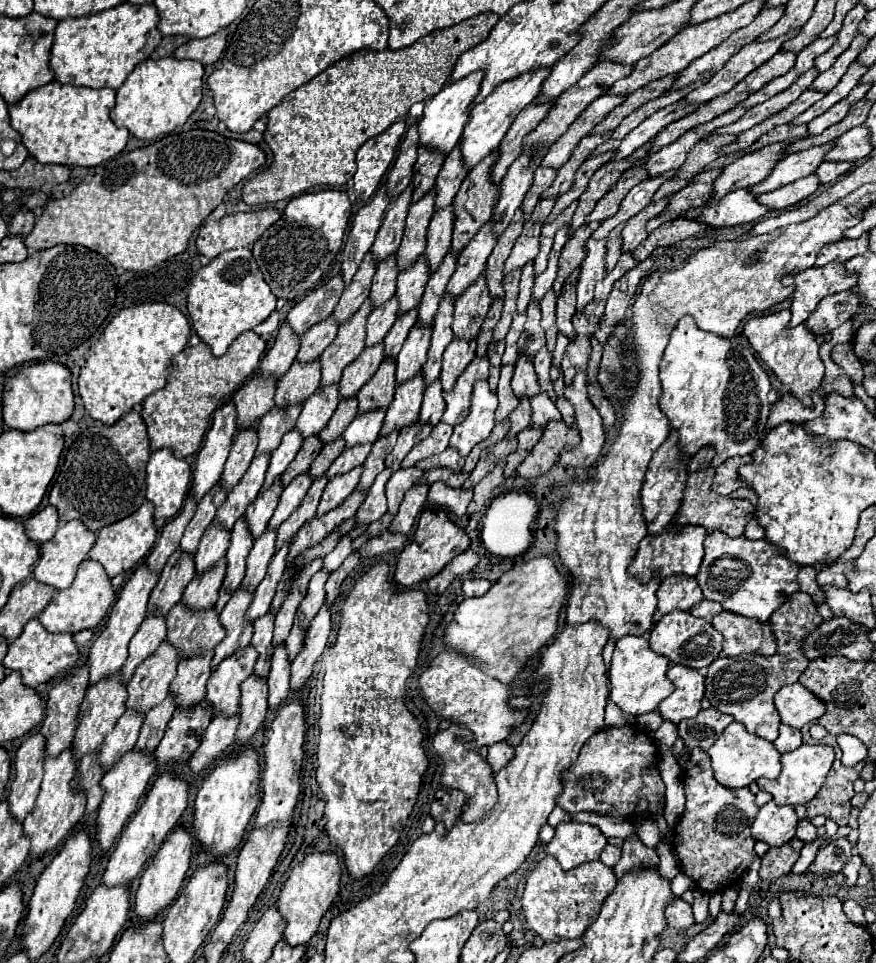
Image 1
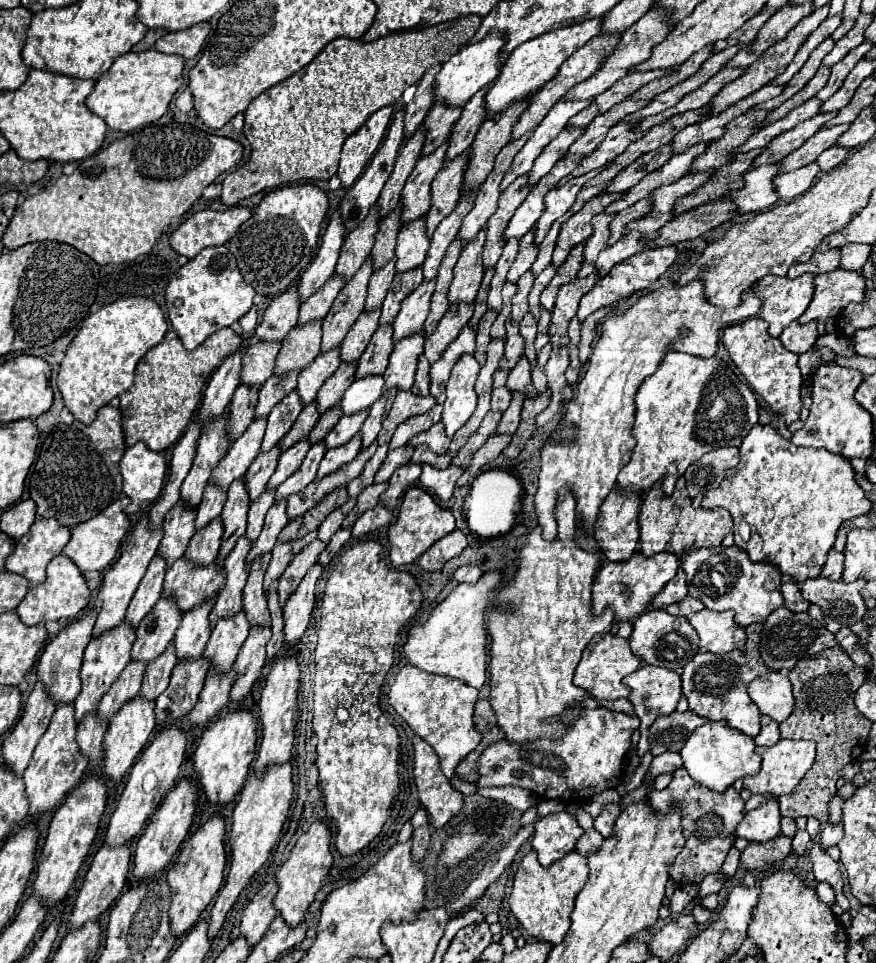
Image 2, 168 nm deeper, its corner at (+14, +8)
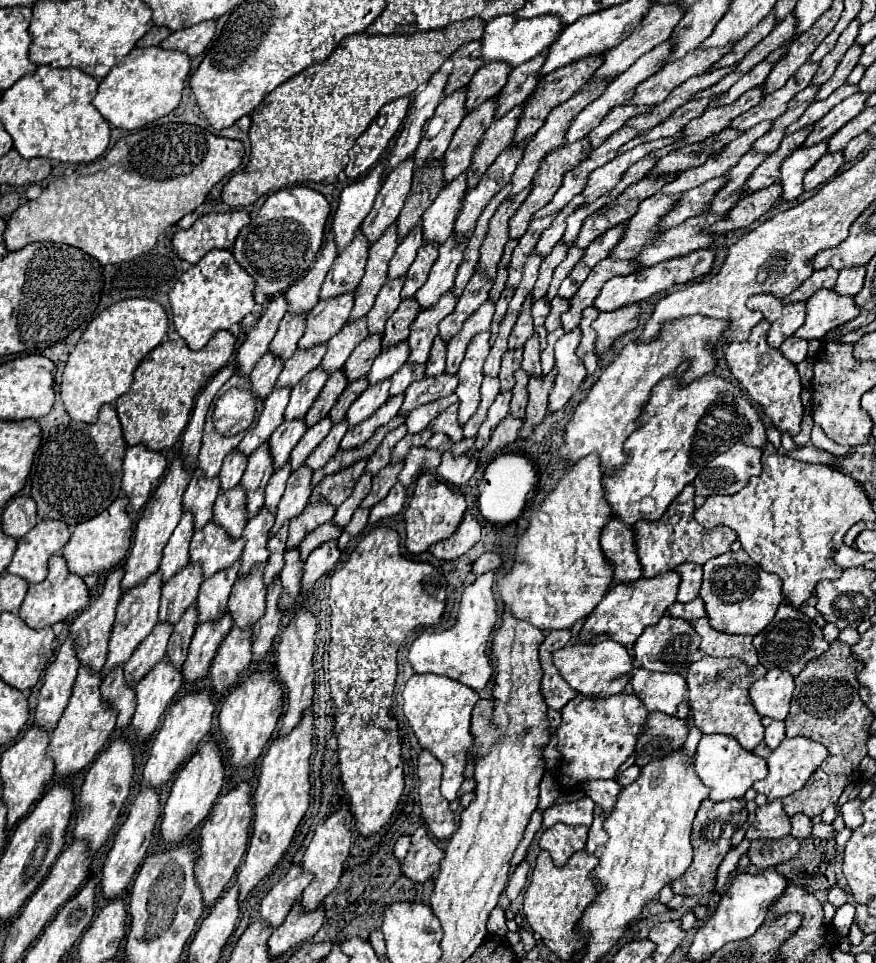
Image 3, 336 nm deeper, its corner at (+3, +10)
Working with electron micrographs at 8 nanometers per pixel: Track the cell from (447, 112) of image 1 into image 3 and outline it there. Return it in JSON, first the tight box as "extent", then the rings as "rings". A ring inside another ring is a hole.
{"extent":[476,15,564,67],"rings":[[[502,15],[502,17],[496,17],[490,23],[486,23],[482,47],[480,47],[480,53],[476,53],[476,57],[484,59],[486,63],[504,61],[504,63],[516,67],[524,61],[530,61],[544,49],[548,49],[548,45],[552,45],[552,41],[556,41],[556,37],[560,37],[562,29],[564,29],[564,25],[562,25],[560,17],[554,17],[554,15],[540,15],[540,17],[532,17],[532,19],[522,19],[516,15]]]}

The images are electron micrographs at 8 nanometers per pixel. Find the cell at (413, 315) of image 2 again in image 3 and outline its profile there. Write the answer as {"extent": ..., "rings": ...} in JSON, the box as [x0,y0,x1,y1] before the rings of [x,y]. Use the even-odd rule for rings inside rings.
{"extent":[416,235,468,309],"rings":[[[450,235],[442,245],[440,245],[440,255],[430,271],[428,281],[416,291],[416,299],[422,309],[432,307],[450,287],[454,285],[456,271],[460,261],[464,259],[464,247],[468,245],[468,239],[458,241],[456,235]]]}

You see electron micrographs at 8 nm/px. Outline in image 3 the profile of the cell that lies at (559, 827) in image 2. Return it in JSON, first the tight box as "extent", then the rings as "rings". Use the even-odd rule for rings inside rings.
{"extent":[540,823,586,867],"rings":[[[556,823],[542,833],[540,847],[552,855],[556,867],[562,867],[576,851],[582,851],[586,847],[586,835],[586,825]]]}

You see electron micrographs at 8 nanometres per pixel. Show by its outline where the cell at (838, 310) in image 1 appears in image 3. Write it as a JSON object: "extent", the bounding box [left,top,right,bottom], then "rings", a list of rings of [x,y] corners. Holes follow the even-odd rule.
{"extent":[780,337,808,363],"rings":[[[788,337],[782,345],[780,345],[780,353],[782,357],[786,357],[790,363],[800,363],[806,359],[806,349],[808,349],[808,341],[800,341],[798,337]]]}

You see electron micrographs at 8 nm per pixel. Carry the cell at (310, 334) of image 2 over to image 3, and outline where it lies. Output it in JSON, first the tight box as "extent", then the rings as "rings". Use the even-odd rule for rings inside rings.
{"extent":[298,289,356,349],"rings":[[[356,289],[350,293],[342,293],[338,297],[320,299],[306,319],[306,331],[298,341],[298,347],[310,349],[312,345],[330,341],[348,321],[350,311],[354,307],[354,295]]]}

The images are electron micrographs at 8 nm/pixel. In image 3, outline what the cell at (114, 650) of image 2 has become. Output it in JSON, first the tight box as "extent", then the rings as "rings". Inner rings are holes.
{"extent":[100,571,162,677],"rings":[[[160,571],[152,573],[150,577],[146,577],[140,585],[136,585],[136,589],[128,589],[116,609],[116,623],[114,623],[114,631],[110,637],[110,651],[108,651],[108,661],[106,667],[100,671],[102,677],[122,665],[124,661],[128,661],[128,657],[134,653],[136,645],[140,645],[140,641],[144,641],[144,637],[148,637],[148,633],[152,631],[152,627],[158,623],[158,607],[160,607],[160,589],[162,589],[162,579],[160,579]]]}

